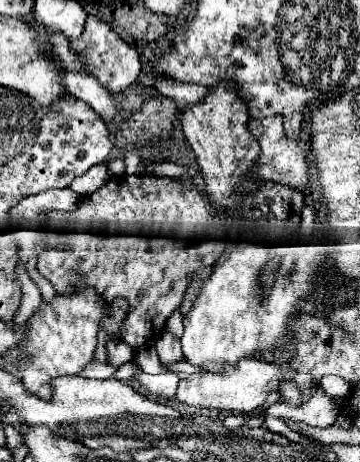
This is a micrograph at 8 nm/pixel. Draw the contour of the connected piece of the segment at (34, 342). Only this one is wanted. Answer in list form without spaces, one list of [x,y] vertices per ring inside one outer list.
[[[84,289],[72,295],[58,295],[54,301],[44,301],[42,307],[28,321],[28,341],[20,343],[22,351],[30,355],[28,361],[20,361],[20,375],[26,389],[40,399],[50,399],[54,389],[50,385],[56,377],[76,375],[86,369],[86,365],[94,359],[96,335],[106,317],[108,305],[98,299],[92,289]]]

